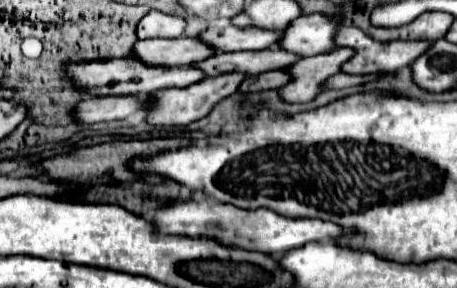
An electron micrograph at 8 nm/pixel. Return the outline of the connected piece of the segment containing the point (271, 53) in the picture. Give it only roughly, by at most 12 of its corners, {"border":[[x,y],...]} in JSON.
{"border":[[274,46],[216,52],[198,62],[208,76],[284,70],[302,56]]}

